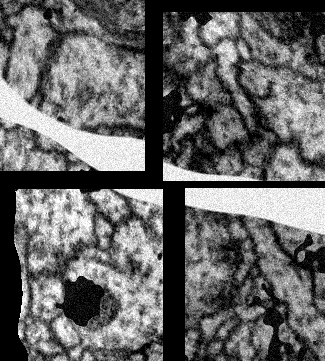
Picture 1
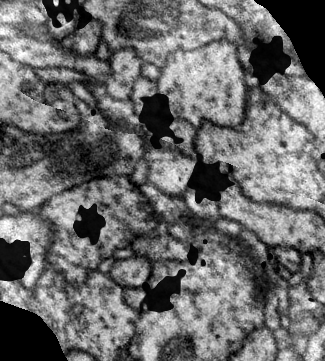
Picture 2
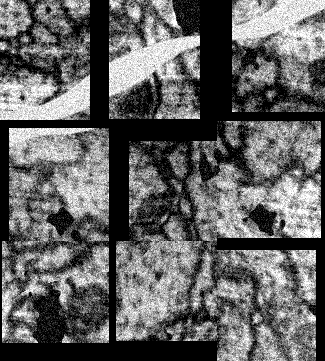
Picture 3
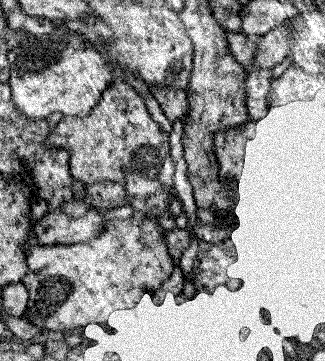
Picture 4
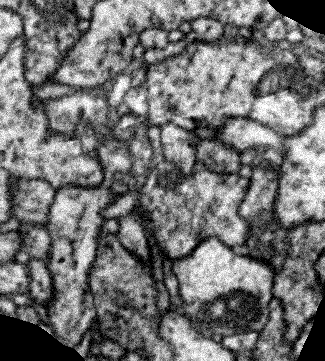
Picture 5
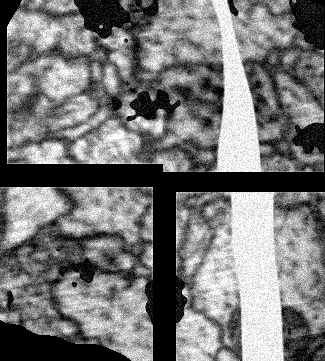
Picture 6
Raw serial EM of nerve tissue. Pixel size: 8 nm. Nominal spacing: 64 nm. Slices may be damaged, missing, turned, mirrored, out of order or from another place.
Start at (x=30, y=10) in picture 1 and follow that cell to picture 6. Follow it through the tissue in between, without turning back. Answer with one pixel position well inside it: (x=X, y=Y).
(x=2, y=212)

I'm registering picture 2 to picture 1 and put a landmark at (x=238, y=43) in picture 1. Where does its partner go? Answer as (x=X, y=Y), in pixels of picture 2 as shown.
(x=142, y=78)

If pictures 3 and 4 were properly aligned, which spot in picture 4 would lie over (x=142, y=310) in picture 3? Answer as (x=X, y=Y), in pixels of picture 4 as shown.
(x=104, y=296)

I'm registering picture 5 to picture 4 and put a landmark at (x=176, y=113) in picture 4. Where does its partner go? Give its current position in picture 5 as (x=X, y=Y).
(x=128, y=213)

